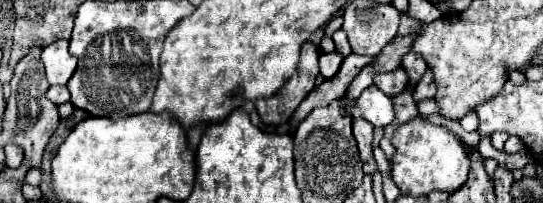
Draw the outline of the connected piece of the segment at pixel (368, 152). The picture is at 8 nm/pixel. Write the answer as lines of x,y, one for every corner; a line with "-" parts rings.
354,118
352,128
354,128
354,138
358,142
360,158
364,162
364,172
374,174
376,172
376,160
372,156
372,132
374,132
374,126
370,126
370,122
366,122
364,118

